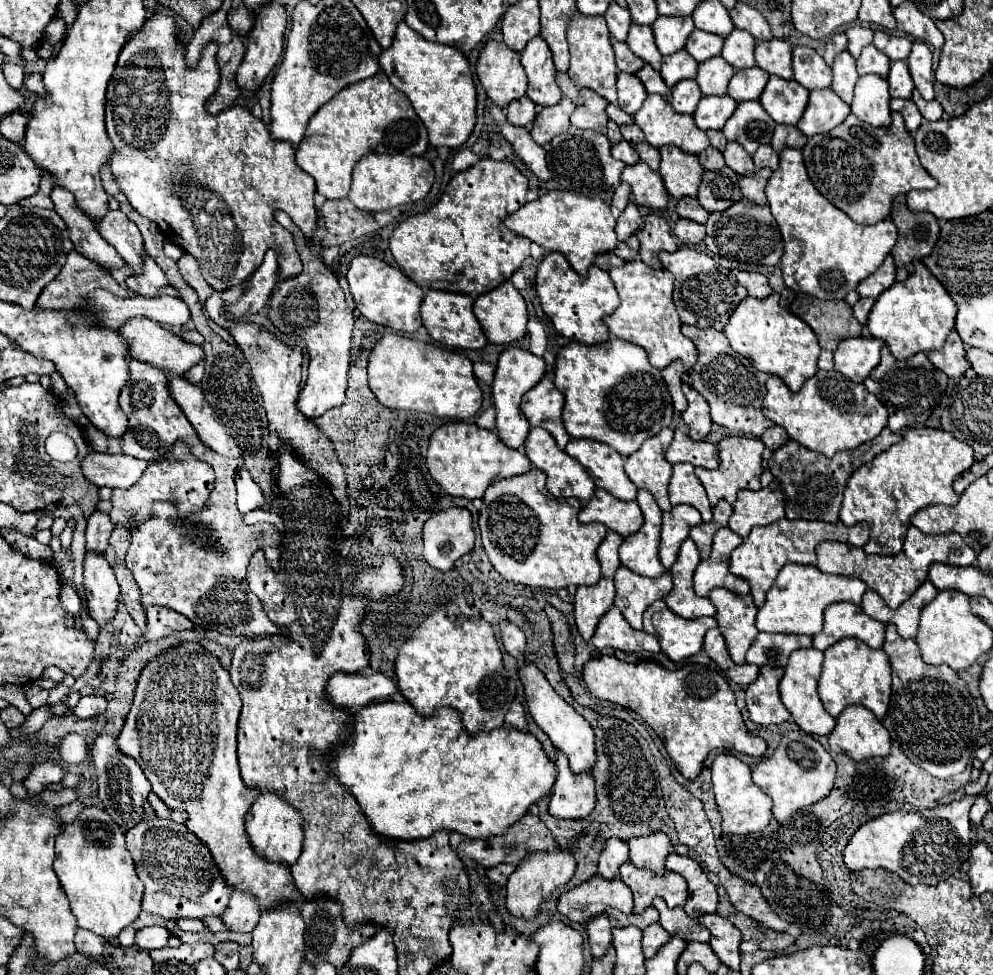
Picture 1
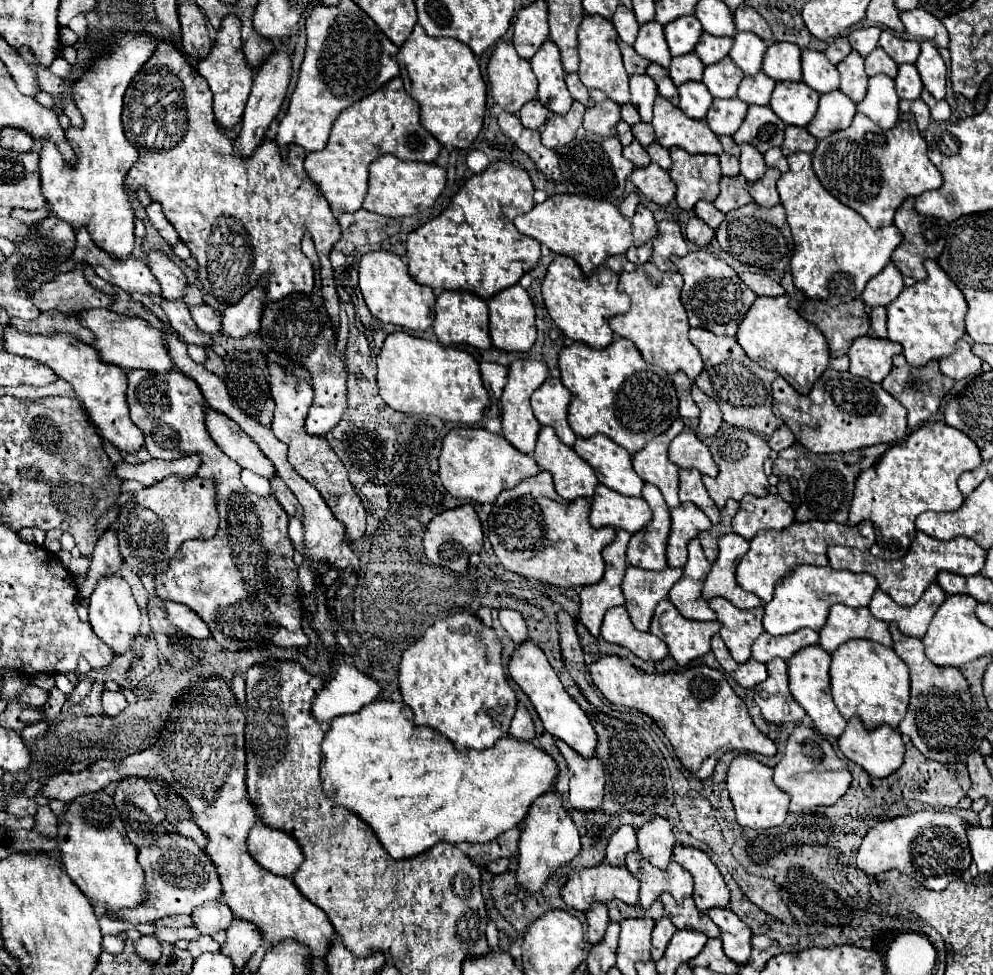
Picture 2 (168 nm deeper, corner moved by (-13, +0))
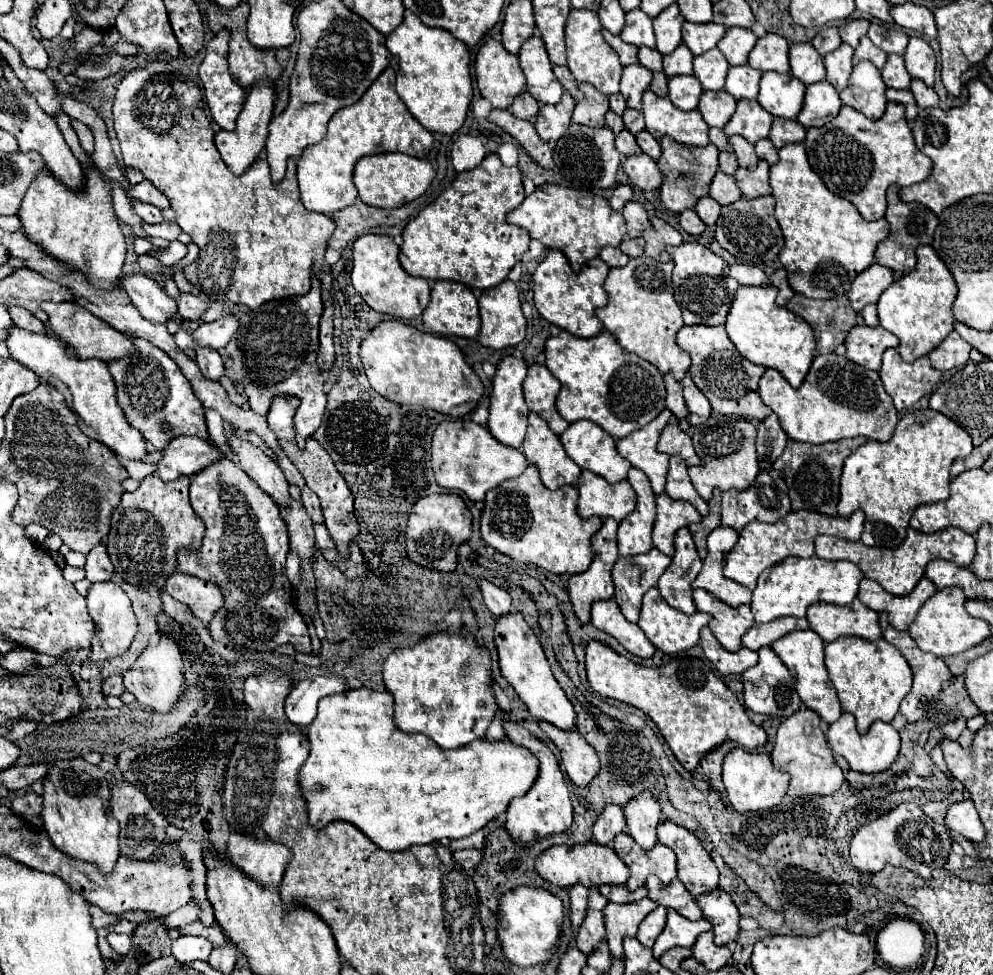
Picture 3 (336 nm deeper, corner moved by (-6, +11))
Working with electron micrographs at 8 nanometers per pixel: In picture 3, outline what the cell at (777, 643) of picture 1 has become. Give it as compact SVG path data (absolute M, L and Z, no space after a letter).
M780 617L780 619L774 619L772 623L764 623L764 625L756 623L744 633L742 645L752 649L752 651L758 651L760 647L772 645L782 635L798 631L798 629L810 629L808 621L806 619L796 619L796 617Z

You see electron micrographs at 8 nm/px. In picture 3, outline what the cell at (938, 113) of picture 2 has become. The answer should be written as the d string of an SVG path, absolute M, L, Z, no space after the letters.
M912 79L910 83L910 91L918 103L920 109L928 109L928 107L938 107L938 95L932 87L924 85L924 81L920 79Z

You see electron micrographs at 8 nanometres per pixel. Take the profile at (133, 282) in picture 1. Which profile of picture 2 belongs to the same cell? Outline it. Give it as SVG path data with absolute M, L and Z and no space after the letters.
M151 296L151 300L165 310L171 326L183 336L185 344L199 344L199 346L211 346L213 344L211 336L201 332L197 328L197 324L191 320L189 308L183 304L183 300L163 300L163 296Z

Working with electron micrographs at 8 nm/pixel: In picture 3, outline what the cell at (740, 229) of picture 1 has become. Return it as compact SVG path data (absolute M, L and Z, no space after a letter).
M756 197L756 199L738 199L732 205L722 207L722 213L716 223L716 239L722 249L726 249L736 259L756 265L760 269L772 269L778 259L780 249L784 247L782 231L774 219L774 197Z

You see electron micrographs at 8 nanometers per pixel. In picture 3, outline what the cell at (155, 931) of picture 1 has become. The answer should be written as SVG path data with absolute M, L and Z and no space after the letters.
M110 933L106 939L108 939L110 947L112 947L112 949L114 949L118 955L124 955L124 953L128 953L128 951L130 951L130 943L132 943L130 935L118 935L118 933Z

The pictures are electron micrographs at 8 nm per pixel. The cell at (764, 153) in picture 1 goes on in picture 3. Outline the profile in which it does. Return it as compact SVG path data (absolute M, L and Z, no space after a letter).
M760 139L760 141L756 143L756 155L758 155L758 159L768 161L770 165L778 163L778 151L776 151L776 147L772 145L770 139Z

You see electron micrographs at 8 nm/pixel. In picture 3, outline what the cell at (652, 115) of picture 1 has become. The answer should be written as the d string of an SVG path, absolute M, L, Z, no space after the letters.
M650 89L642 95L642 113L646 117L646 131L654 139L670 135L678 143L708 145L708 125L704 125L698 111L684 113L676 109L668 97L656 97Z

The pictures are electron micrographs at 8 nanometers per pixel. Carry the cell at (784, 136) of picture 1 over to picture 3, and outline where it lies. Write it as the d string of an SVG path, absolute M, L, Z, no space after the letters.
M774 117L768 139L776 145L776 149L780 149L788 143L802 143L804 137L806 137L806 127L802 127L798 121Z

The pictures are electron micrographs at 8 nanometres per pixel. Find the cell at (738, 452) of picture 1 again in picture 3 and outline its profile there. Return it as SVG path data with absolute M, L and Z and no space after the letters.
M738 419L738 421L716 421L716 423L702 423L696 427L694 435L694 449L696 453L706 453L702 455L702 465L700 467L690 467L688 475L692 479L692 485L696 487L698 495L704 501L710 501L712 489L728 491L744 491L752 485L756 475L760 473L758 459L756 459L756 427L750 421Z

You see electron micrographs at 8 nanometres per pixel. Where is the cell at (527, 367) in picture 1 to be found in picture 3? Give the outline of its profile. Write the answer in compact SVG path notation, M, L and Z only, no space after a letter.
M514 355L504 357L498 367L496 375L492 379L492 395L490 395L490 415L488 415L488 431L504 445L508 447L520 447L526 435L528 425L528 407L522 397L522 381L526 377L528 363L524 359L516 359Z

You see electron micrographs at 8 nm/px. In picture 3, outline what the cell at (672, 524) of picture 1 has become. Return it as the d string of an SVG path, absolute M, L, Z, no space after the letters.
M666 493L656 495L656 521L652 541L658 551L672 557L674 555L674 533L680 527L690 523L698 523L702 517L700 513L686 501L674 501Z

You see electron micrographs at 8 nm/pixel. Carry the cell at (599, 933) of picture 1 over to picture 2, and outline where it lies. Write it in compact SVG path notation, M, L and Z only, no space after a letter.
M593 904L587 912L587 924L589 924L589 932L587 938L591 944L597 944L599 940L603 940L605 936L605 928L609 924L609 912L605 904Z

